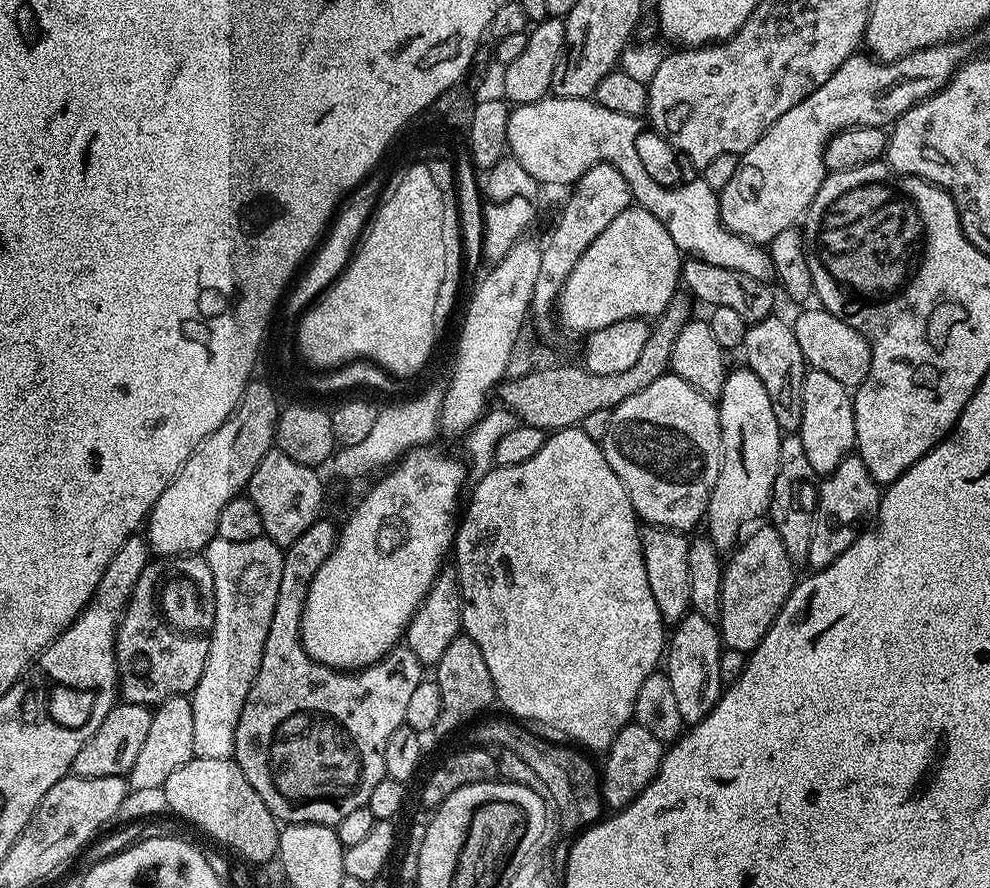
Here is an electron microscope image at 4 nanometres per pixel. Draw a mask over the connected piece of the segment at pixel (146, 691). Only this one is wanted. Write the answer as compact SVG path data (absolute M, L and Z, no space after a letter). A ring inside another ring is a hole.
M189 554L186 556L169 556L167 558L153 559L138 574L138 582L132 588L127 606L124 607L116 626L116 675L118 677L118 689L125 704L147 704L155 706L172 696L188 696L198 686L198 678L206 670L206 658L212 645L212 627L214 626L214 574L210 574L210 566L204 560L203 555Z

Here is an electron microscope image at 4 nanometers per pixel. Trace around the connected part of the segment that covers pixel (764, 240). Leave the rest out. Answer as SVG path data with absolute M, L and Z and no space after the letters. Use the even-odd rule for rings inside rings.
M957 38L951 42L934 44L930 48L919 48L914 54L903 56L897 60L881 62L868 54L857 54L846 58L818 90L814 90L798 106L790 106L754 146L750 146L740 156L740 168L736 171L736 179L726 182L720 191L720 220L731 232L742 238L751 240L757 246L767 246L771 240L778 238L782 230L793 227L803 217L812 204L814 194L822 186L826 169L824 167L824 151L834 134L845 128L879 128L891 125L906 110L910 110L927 96L941 92L948 84L948 79L958 71L960 65L969 59L973 51L971 39Z

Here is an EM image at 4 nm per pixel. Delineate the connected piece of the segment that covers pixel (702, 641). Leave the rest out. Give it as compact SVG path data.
M689 611L688 615L683 616L667 637L666 664L668 660L668 665L666 665L666 671L685 725L691 726L697 724L702 718L706 718L720 700L722 691L721 651L722 641L719 627L713 621L694 611Z

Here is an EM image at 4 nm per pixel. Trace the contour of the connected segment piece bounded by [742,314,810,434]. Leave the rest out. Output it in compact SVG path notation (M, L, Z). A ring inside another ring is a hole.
M773 314L764 320L749 323L746 338L742 345L743 363L766 386L766 394L770 394L770 406L774 406L774 418L778 418L781 433L796 434L802 422L802 382L810 370L804 363L802 346L798 346L798 338L794 338L791 323L783 320L779 314Z

